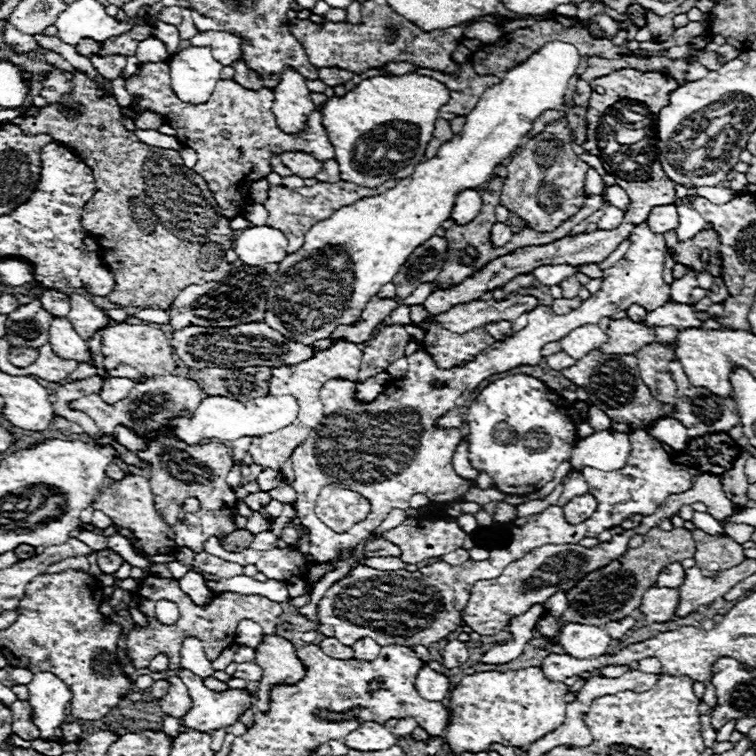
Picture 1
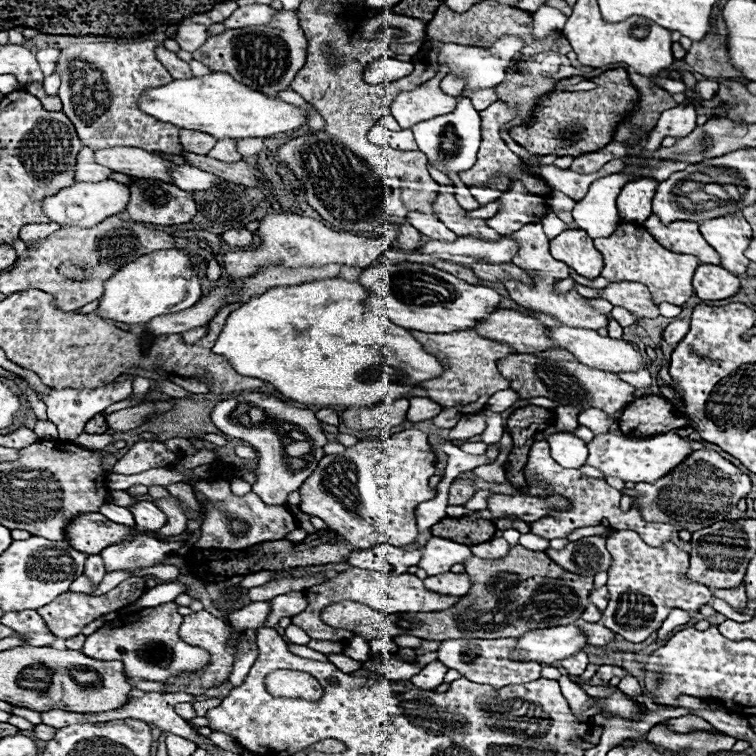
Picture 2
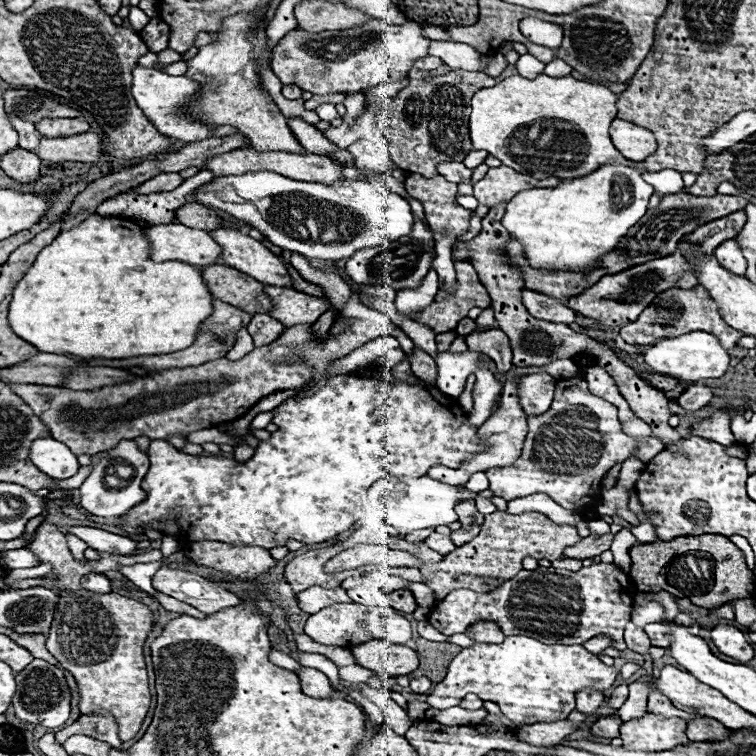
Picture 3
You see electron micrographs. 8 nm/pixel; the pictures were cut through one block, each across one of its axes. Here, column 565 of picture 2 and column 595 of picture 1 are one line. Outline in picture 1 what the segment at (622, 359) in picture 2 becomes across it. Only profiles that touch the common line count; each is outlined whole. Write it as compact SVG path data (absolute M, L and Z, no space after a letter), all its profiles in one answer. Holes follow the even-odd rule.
M584 324L580 328L574 328L564 338L558 340L562 350L576 360L586 356L590 350L600 348L602 342L606 342L606 334L604 334L604 330L600 330L594 324Z

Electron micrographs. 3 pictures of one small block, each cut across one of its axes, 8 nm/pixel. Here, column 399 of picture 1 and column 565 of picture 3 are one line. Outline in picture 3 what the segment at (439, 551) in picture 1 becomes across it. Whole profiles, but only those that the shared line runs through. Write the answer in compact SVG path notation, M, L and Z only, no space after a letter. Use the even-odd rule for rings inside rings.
M492 512L484 516L484 524L480 534L470 542L458 546L454 552L446 554L438 564L424 564L420 572L426 578L436 576L436 584L430 584L436 592L434 600L442 602L450 590L456 588L470 588L476 592L492 592L502 582L514 578L522 570L522 558L532 556L536 560L548 558L560 560L564 558L564 548L572 546L580 540L576 528L572 526L558 526L550 518L540 512L526 512L526 514L508 514L508 512Z

